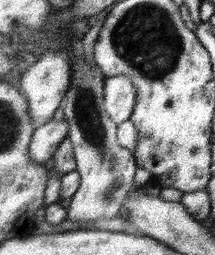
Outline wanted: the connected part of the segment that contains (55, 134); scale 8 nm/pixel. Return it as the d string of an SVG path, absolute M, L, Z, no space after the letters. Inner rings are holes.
M50 120L35 128L30 142L30 157L42 164L52 158L62 140L69 135L69 126L66 121Z

